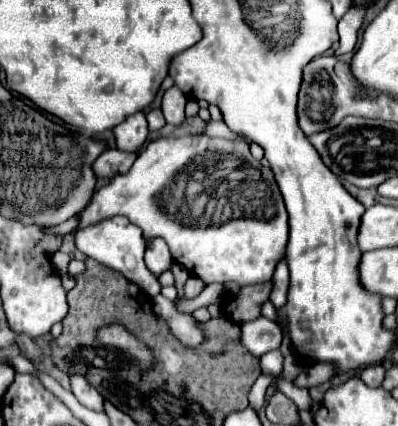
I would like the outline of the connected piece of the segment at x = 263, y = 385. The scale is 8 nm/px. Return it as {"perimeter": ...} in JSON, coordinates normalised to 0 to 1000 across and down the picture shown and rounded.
{"perimeter":[[[658,878],[658,883],[648,885],[648,897],[633,906],[633,915],[628,915],[628,953],[638,958],[638,962],[653,962],[658,953],[663,953],[663,930],[668,930],[668,915],[673,915],[673,906],[683,901],[683,878]]]}

